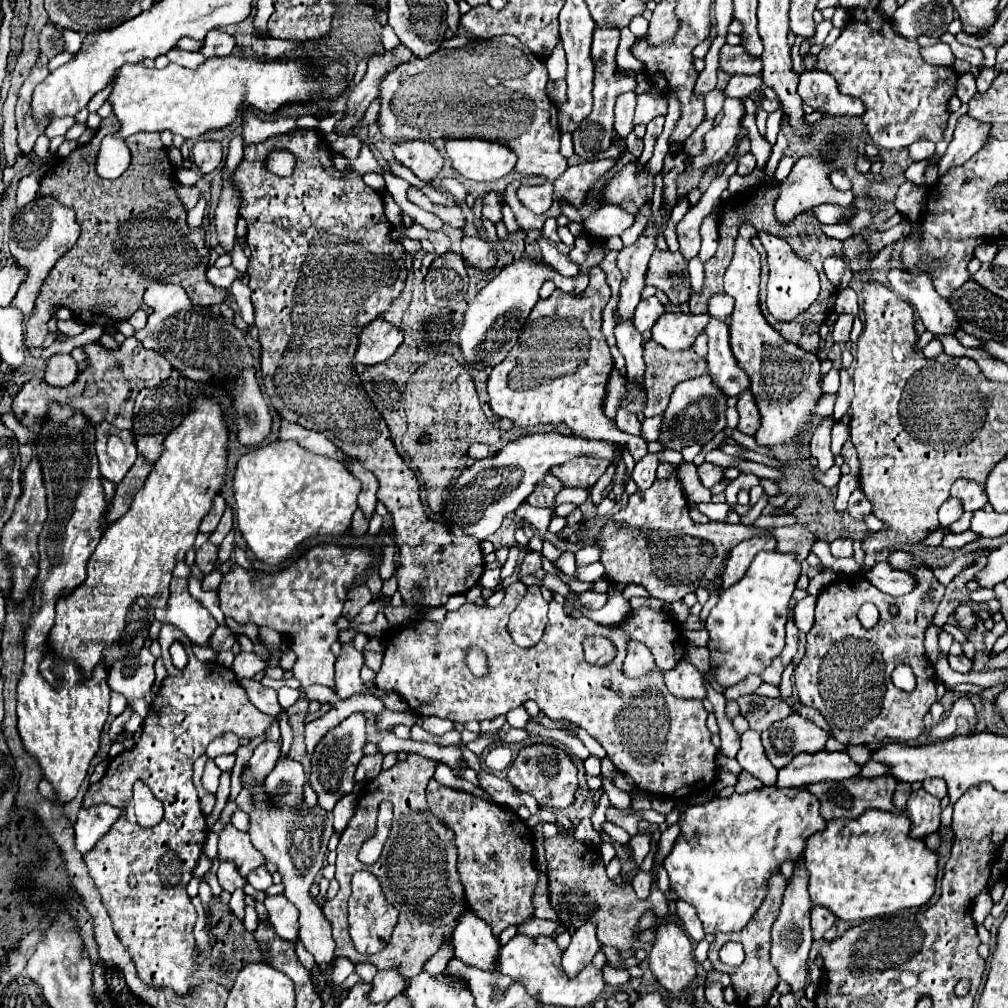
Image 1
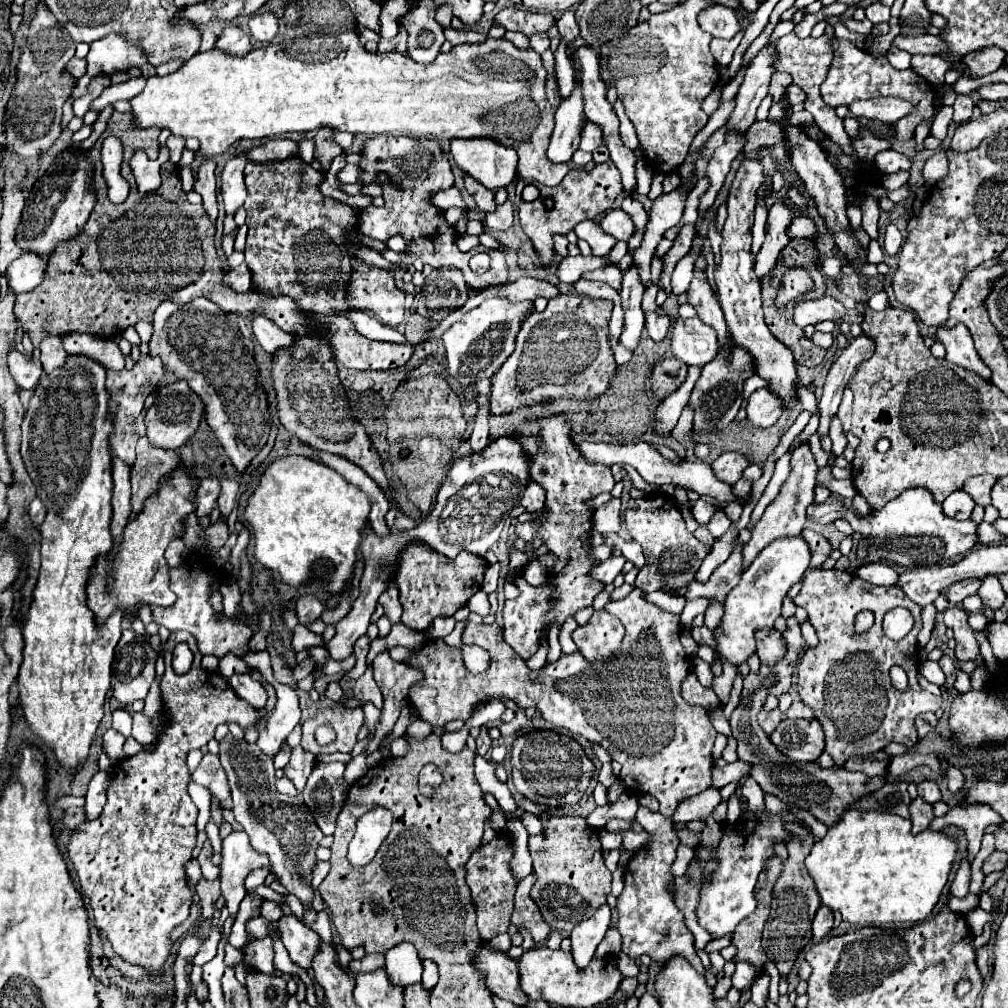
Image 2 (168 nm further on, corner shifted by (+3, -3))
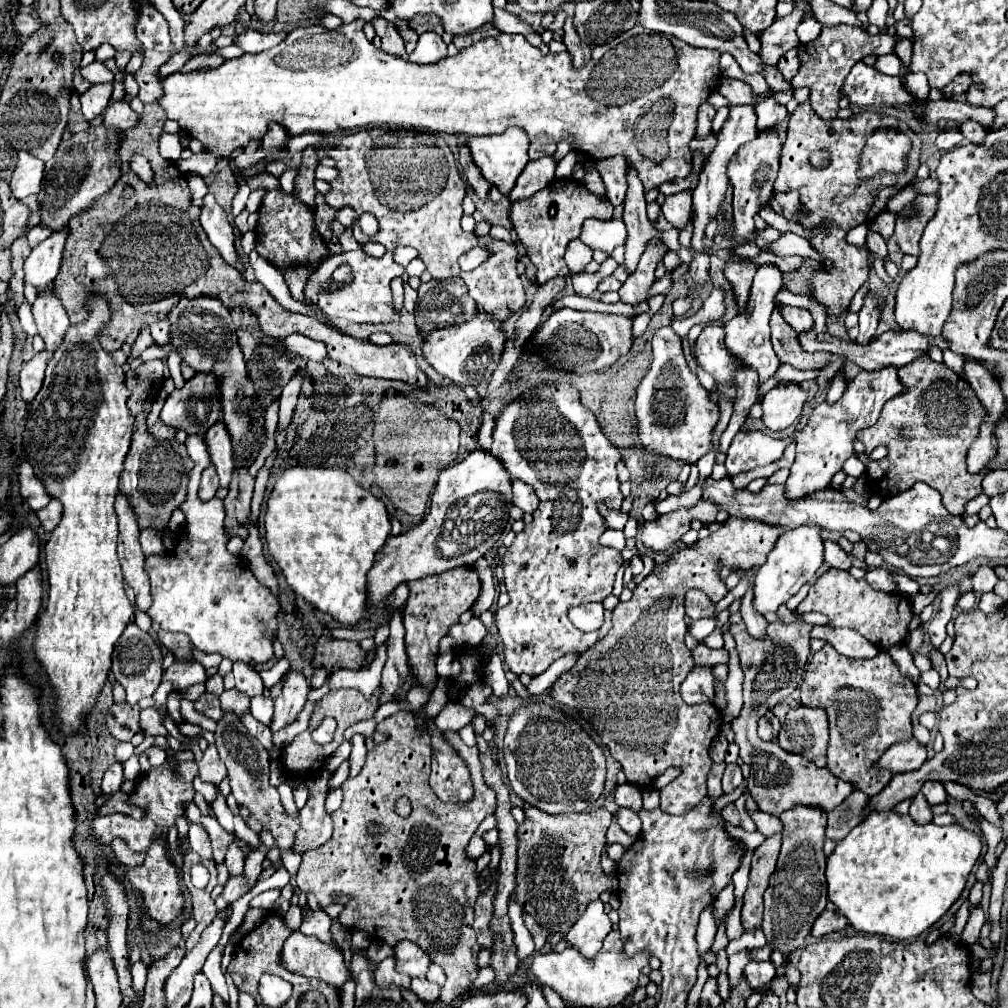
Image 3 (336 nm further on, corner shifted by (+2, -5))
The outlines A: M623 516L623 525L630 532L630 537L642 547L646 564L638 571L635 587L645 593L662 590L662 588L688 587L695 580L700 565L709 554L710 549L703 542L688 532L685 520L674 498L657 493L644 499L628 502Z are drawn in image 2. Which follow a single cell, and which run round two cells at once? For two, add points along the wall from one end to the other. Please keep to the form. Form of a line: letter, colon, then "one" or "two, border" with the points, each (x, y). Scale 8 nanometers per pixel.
A: one

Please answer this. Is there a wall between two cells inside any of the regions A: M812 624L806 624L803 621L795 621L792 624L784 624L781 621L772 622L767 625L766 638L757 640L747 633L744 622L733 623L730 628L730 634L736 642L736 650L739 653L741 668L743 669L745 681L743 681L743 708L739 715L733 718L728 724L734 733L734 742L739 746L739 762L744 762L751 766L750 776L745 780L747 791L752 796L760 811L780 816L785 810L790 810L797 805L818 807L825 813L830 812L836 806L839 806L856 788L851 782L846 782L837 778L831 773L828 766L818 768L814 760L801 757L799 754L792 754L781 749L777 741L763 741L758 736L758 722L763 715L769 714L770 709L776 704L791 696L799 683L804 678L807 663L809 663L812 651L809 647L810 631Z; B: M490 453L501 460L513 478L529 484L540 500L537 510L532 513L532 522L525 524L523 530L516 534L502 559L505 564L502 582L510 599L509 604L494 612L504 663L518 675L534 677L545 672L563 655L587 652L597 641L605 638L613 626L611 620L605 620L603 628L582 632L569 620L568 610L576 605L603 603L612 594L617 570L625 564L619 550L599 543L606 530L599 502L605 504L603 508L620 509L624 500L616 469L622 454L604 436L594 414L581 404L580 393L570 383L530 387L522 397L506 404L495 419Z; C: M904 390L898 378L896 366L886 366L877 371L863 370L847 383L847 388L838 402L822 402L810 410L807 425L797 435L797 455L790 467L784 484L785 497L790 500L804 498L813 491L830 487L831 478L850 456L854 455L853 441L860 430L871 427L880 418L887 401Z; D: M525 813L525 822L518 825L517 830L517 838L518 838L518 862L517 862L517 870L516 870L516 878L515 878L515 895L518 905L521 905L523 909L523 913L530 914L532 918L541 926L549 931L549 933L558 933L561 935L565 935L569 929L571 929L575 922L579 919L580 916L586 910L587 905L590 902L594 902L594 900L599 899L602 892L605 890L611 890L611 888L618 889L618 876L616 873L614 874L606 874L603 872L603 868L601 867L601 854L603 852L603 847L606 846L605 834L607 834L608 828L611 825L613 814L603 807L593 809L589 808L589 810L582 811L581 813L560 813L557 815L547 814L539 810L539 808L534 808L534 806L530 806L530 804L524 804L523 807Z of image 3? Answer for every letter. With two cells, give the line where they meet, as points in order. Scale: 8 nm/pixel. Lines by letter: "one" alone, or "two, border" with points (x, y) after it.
A: one
B: one
C: one
D: one

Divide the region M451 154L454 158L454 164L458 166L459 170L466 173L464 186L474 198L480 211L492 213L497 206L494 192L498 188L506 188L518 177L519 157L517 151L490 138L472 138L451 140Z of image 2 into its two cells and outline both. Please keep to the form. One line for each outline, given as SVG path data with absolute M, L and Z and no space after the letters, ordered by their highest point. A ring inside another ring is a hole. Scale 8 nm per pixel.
M490 138L451 140L451 154L459 170L492 191L506 188L518 177L517 151L496 140Z
M465 174L464 186L467 192L472 195L478 208L482 213L492 213L496 209L496 202L494 200L495 191L481 186L472 176Z

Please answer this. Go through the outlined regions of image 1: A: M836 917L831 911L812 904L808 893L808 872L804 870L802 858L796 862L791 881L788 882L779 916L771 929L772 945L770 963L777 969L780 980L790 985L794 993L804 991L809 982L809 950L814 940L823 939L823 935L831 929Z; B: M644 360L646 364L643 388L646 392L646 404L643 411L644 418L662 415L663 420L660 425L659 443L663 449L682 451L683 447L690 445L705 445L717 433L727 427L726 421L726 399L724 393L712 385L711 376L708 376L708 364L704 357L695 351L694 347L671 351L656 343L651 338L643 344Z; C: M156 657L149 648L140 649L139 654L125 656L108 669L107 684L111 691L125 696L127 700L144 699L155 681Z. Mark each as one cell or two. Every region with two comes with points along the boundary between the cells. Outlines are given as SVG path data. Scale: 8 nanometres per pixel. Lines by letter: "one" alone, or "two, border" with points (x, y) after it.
A: two, border (812, 904), (809, 909), (809, 926), (811, 936), (814, 939)
B: two, border (706, 373), (682, 380), (671, 391), (662, 414)
C: one

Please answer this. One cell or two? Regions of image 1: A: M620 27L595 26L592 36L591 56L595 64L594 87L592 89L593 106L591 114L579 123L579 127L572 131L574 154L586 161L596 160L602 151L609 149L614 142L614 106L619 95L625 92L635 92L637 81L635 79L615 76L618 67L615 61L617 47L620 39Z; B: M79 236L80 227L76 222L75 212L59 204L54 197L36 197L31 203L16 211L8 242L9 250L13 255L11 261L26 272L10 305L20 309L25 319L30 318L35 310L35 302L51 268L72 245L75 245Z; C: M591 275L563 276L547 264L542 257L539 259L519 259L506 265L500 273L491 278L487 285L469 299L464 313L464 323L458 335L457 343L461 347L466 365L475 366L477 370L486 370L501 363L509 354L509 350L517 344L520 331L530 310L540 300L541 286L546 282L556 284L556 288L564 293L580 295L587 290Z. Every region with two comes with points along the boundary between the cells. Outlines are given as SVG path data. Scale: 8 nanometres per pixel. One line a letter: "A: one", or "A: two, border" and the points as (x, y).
A: one
B: one
C: one

